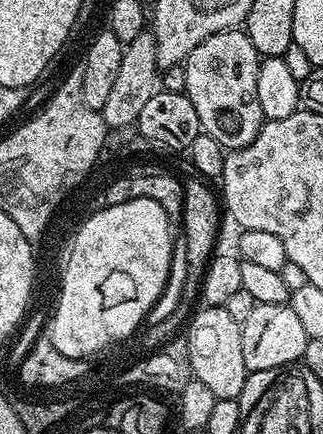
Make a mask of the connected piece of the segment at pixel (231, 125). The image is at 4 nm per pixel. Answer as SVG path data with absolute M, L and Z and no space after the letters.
M237 28L209 35L205 43L197 43L197 47L193 47L183 65L187 98L197 110L199 128L202 132L213 135L213 139L217 139L217 143L221 143L224 150L244 149L249 143L253 143L253 139L257 139L261 131L265 118L261 111L261 103L257 103L257 71L260 60L259 52L247 38L246 32L242 28Z

